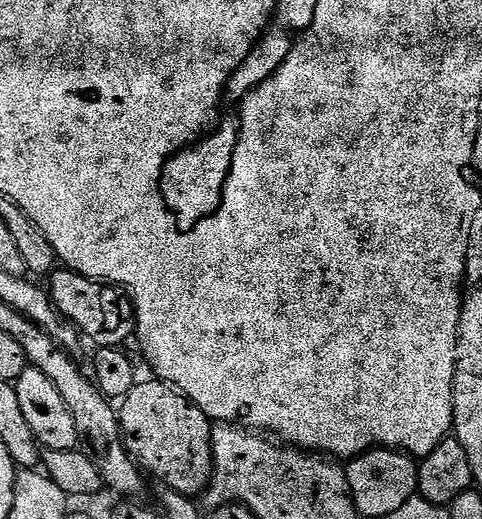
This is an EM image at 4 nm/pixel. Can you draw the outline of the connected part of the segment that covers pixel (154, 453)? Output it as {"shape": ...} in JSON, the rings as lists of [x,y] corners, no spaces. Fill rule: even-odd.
{"shape":[[[136,381],[135,387],[128,392],[126,398],[122,399],[118,415],[123,443],[127,445],[128,452],[131,453],[131,457],[139,463],[140,467],[150,477],[152,474],[153,477],[160,478],[158,481],[162,485],[188,496],[202,495],[211,481],[211,432],[213,423],[205,412],[201,412],[201,408],[197,408],[187,399],[186,394],[179,393],[175,387],[168,386],[165,382],[150,381]]]}

